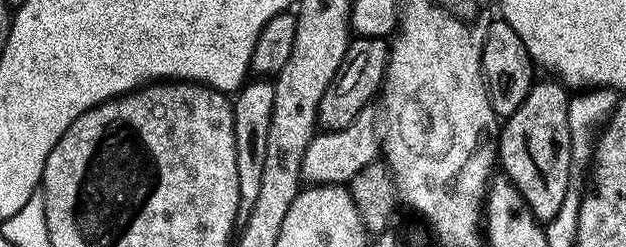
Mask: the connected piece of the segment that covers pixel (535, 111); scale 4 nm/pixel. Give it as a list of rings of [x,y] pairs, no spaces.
[[[556,80],[549,82],[534,81],[531,92],[527,92],[527,100],[515,108],[510,118],[504,119],[497,135],[497,156],[499,166],[504,177],[508,178],[511,184],[523,196],[527,208],[535,215],[537,221],[546,224],[559,212],[564,197],[571,190],[569,184],[569,173],[575,170],[575,163],[572,156],[571,128],[568,127],[568,108],[571,94],[562,83]]]

